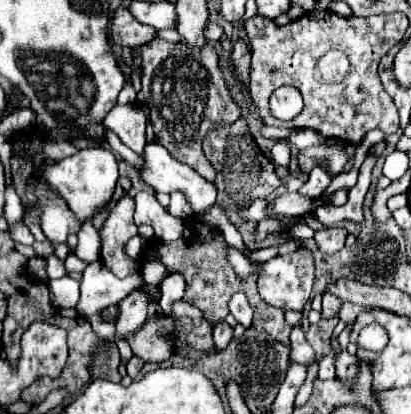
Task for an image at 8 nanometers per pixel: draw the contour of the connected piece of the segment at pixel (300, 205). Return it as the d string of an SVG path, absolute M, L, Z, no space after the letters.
M291 192L291 194L283 194L277 200L271 200L271 212L283 212L289 216L297 216L297 214L309 214L315 204L317 198L309 198L303 196L301 192Z

